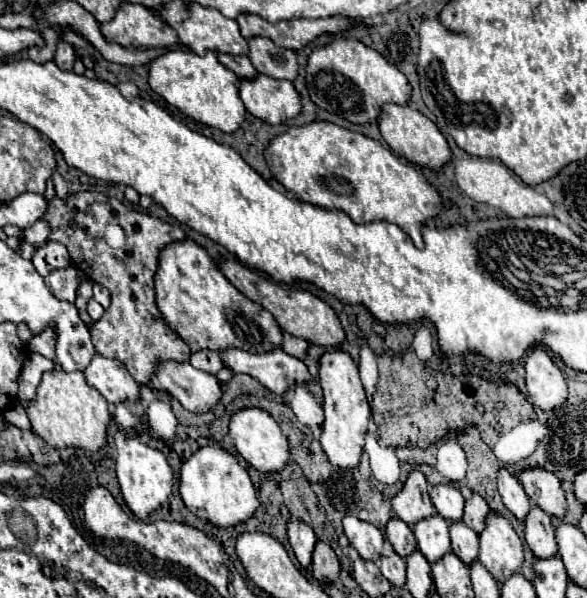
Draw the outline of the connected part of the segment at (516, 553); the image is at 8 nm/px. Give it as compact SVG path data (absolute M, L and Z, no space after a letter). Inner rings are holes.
M490 510L486 516L484 530L480 532L480 554L478 560L486 566L486 570L496 578L496 582L504 582L510 574L520 572L524 562L524 548L514 532L508 518Z

